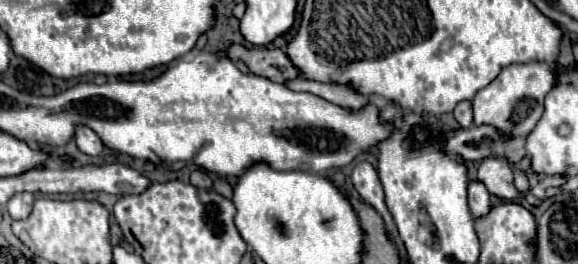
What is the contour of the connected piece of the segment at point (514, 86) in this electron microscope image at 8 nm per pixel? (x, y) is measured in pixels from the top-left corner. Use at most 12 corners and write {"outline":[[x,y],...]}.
{"outline":[[545,61],[505,67],[473,99],[475,125],[531,133],[555,85]]}

